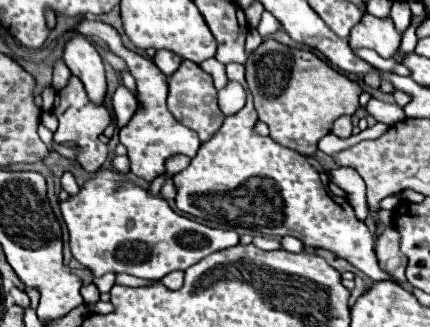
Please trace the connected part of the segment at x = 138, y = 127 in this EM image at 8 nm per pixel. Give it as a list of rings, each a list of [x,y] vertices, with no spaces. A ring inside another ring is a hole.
[[[81,20],[77,24],[77,30],[85,36],[97,36],[103,42],[107,42],[107,46],[121,56],[127,62],[127,68],[131,70],[135,82],[137,82],[137,102],[143,104],[143,108],[137,108],[137,112],[131,116],[131,120],[119,130],[119,140],[121,144],[127,148],[127,158],[131,162],[131,172],[147,182],[151,182],[155,176],[163,174],[163,162],[173,156],[173,154],[187,154],[187,156],[195,156],[201,140],[197,136],[197,132],[185,128],[183,124],[179,124],[171,112],[167,110],[167,78],[159,72],[159,68],[145,56],[131,52],[123,46],[119,32],[105,22],[99,20]]]

